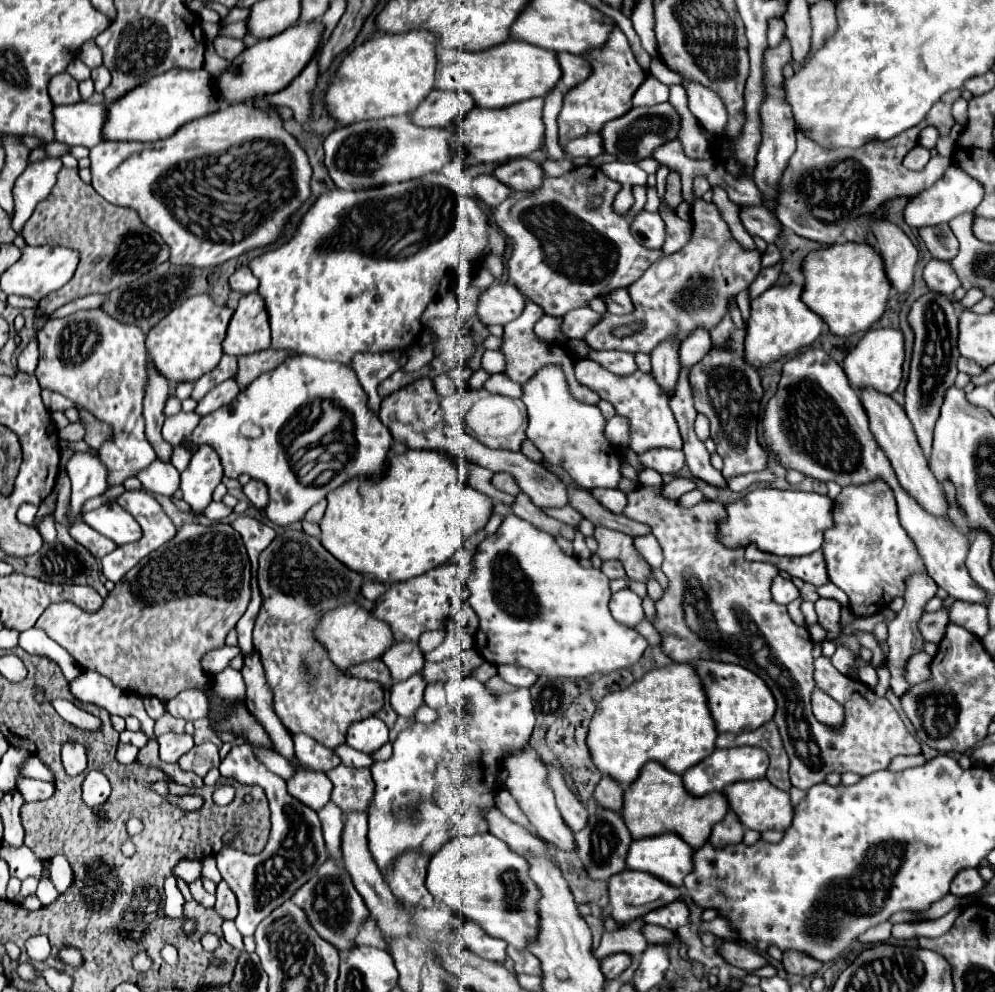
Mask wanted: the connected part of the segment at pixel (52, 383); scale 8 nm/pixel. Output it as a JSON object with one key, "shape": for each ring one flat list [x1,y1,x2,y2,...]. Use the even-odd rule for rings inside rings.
{"shape":[[89,309,47,321,43,331,37,331,37,343,39,363,35,377,41,389,65,395,113,427,113,441,103,443,99,449,99,457,109,471,109,485,121,485,127,477,149,467,155,461,155,451,143,433,141,415,147,385,145,333,135,325,115,321,101,309]]}

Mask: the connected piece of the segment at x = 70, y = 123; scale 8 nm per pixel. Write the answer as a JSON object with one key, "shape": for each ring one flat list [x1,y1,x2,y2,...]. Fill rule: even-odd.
{"shape":[[79,101,73,105,59,105,53,109,55,141,67,145,95,147,103,141,103,125,107,119,105,105,91,105]]}

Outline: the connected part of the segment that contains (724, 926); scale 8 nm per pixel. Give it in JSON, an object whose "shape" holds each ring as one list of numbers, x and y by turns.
{"shape":[[717,917,717,919,709,921,709,923,701,923,699,925,699,935,701,933,713,933,715,937,731,937,731,939,737,939,735,931,729,927,727,919,723,919,723,917]]}

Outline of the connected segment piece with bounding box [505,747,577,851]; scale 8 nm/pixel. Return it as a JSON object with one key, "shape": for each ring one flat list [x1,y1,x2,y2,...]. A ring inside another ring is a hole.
{"shape":[[525,747,519,755,513,755,507,759,505,763,505,769,509,771,509,779,507,779,507,787,509,787,509,793,517,799,519,807,523,809,523,813,529,817,531,825,537,829,537,833,553,843,557,849,561,851,575,851,577,845,575,845,575,837,571,833,571,829,567,829,565,821,561,819,561,813,555,805,555,797,553,797,553,791,547,787,547,769,545,765,537,759,537,753,531,749,531,747]]}

